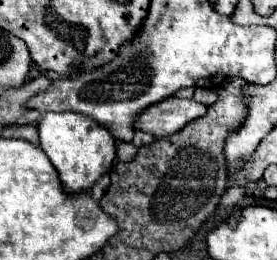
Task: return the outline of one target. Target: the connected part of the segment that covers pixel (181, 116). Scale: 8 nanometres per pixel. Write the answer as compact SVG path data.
M168 97L160 103L150 105L134 119L134 129L140 129L150 135L172 135L180 131L186 123L202 117L206 107L194 99L176 99Z

